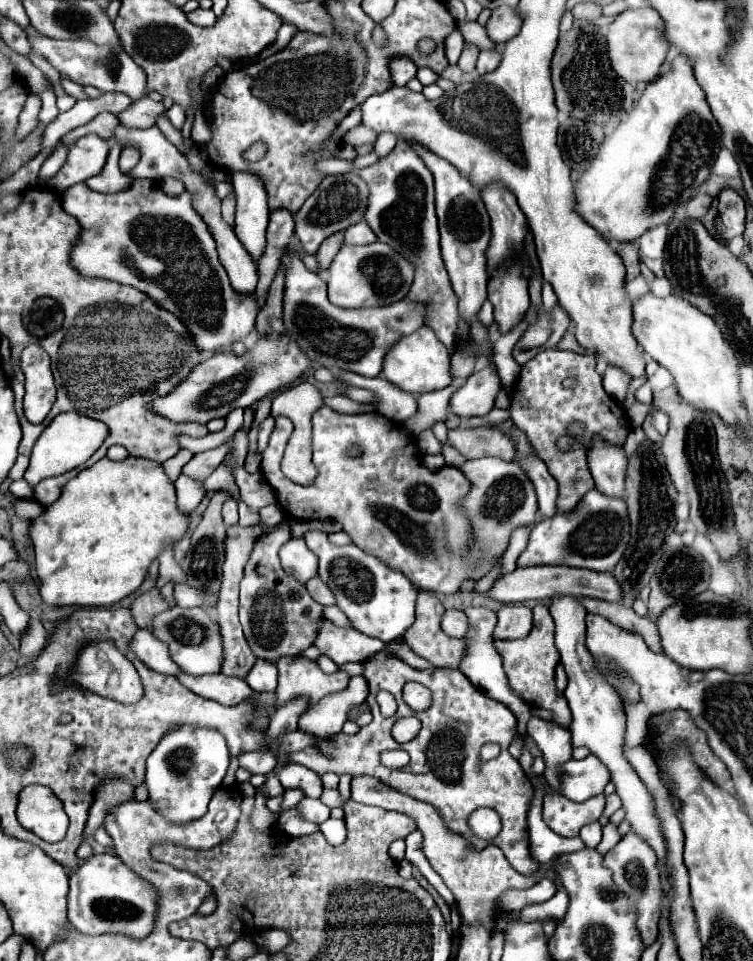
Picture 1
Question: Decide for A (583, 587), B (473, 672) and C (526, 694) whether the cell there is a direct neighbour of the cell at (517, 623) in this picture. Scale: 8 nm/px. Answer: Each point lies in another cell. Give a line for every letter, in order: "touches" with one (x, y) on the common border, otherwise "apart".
A: touches (512, 603)
B: touches (494, 626)
C: touches (520, 637)

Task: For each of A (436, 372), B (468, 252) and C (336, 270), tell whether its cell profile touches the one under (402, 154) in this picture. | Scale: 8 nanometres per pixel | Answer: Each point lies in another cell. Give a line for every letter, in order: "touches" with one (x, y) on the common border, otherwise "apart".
A: touches (437, 338)
B: touches (437, 225)
C: touches (404, 258)

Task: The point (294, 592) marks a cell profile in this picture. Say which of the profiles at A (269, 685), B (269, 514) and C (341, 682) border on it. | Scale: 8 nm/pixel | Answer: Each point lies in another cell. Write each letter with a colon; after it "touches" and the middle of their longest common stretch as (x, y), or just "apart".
A: touches (265, 661)
B: touches (279, 522)
C: touches (288, 657)

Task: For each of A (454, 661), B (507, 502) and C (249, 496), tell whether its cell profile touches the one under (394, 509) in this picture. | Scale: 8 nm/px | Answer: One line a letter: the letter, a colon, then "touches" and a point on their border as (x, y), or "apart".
A: touches (425, 590)
B: touches (469, 521)
C: touches (270, 486)

